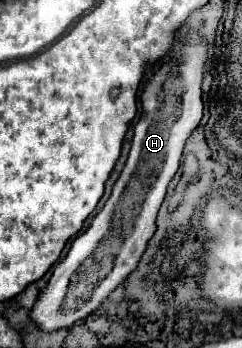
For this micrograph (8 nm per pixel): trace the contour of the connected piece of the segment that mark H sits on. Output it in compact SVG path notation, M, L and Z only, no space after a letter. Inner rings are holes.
M186 42L182 56L178 60L172 60L168 64L162 64L162 68L148 80L144 92L142 92L142 116L138 124L134 126L134 138L132 138L132 148L126 160L126 166L116 180L110 198L106 200L104 208L92 218L90 226L72 242L70 252L66 258L54 268L46 288L40 292L38 302L30 310L30 320L42 330L42 332L58 332L62 328L70 328L72 324L84 320L90 316L126 278L132 274L146 250L148 240L156 232L156 214L158 208L166 196L168 184L172 176L178 170L180 156L184 142L188 140L190 132L198 126L202 118L202 66L204 66L204 42ZM78 270L78 290L72 288L72 276Z

